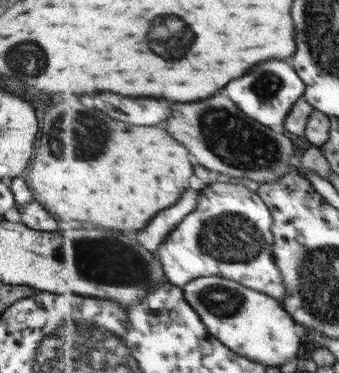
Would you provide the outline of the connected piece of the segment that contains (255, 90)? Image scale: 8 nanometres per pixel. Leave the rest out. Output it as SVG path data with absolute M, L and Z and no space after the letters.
M270 59L270 61L264 61L256 67L252 67L248 75L232 81L226 87L226 91L230 93L230 99L234 99L236 105L244 113L248 113L248 116L252 116L266 126L274 127L285 125L286 118L295 103L306 93L306 87L307 84L304 83L293 65L286 61L280 61L280 59Z

